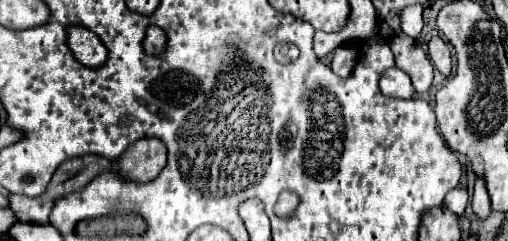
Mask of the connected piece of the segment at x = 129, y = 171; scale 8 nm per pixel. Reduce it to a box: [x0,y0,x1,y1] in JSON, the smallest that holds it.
[117,137,167,183]

